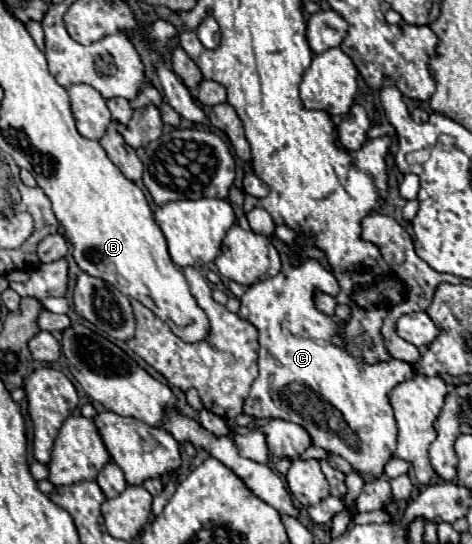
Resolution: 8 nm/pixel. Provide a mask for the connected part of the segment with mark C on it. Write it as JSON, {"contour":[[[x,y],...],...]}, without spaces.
{"contour":[[[290,245],[290,253],[280,253],[280,257],[282,257],[280,273],[276,277],[250,285],[244,297],[240,297],[238,317],[250,321],[258,329],[258,343],[260,343],[258,349],[260,375],[252,383],[252,391],[244,401],[244,413],[256,419],[278,417],[284,421],[292,421],[308,431],[312,445],[344,457],[360,475],[380,475],[396,449],[396,431],[398,431],[388,401],[388,391],[398,383],[410,379],[414,375],[414,369],[410,363],[400,359],[370,365],[366,361],[360,361],[360,357],[352,357],[352,353],[348,353],[338,335],[342,323],[348,321],[350,317],[350,305],[338,305],[334,317],[324,317],[324,313],[312,307],[312,289],[320,289],[332,297],[340,293],[340,285],[334,273],[326,271],[316,259],[302,257],[294,245]]]}

